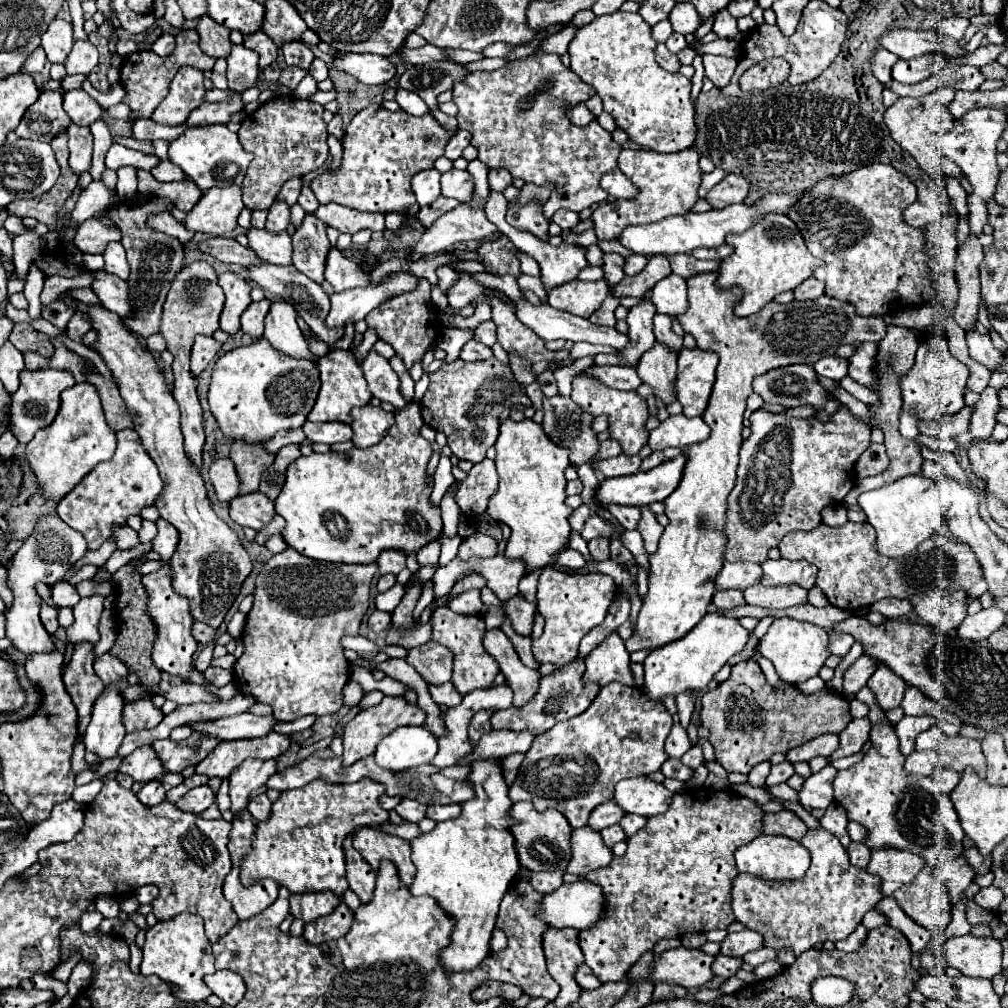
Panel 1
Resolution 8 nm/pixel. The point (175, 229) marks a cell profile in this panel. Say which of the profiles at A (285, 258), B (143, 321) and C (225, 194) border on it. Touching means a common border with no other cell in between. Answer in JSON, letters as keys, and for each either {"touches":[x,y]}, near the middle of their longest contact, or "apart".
{"A":"apart","B":{"touches":[159,231]},"C":{"touches":[187,228]}}

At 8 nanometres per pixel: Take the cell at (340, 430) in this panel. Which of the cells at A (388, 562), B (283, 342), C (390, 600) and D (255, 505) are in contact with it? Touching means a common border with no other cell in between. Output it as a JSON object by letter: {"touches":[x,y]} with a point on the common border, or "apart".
{"A":"apart","B":"apart","C":"apart","D":"apart"}

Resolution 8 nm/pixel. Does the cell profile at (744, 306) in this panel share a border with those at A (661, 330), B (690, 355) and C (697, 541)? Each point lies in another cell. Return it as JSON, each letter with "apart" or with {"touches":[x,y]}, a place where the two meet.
{"A":"apart","B":"apart","C":{"touches":[737,299]}}

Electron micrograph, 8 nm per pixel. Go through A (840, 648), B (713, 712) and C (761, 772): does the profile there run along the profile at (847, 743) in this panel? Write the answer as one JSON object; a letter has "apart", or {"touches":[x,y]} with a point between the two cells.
{"A":"apart","B":{"touches":[847,725]},"C":"apart"}

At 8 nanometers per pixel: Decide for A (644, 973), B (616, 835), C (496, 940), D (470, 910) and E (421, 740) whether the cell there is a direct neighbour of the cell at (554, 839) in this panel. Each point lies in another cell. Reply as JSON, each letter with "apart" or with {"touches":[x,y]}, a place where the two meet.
{"A":"apart","B":"apart","C":"apart","D":{"touches":[512,836]},"E":"apart"}

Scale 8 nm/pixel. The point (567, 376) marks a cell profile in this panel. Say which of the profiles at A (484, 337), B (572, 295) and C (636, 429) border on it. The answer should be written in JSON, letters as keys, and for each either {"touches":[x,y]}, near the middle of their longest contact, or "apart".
{"A":"apart","B":"apart","C":{"touches":[571,382]}}

